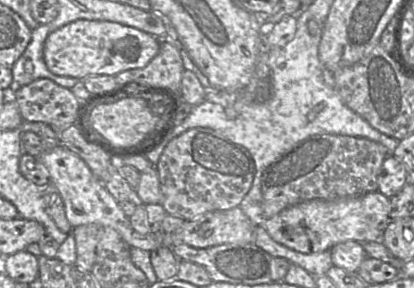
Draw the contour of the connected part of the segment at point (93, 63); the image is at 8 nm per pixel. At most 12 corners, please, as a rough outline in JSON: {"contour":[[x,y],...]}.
{"contour":[[77,20],[45,40],[58,76],[81,79],[145,67],[155,36]]}

